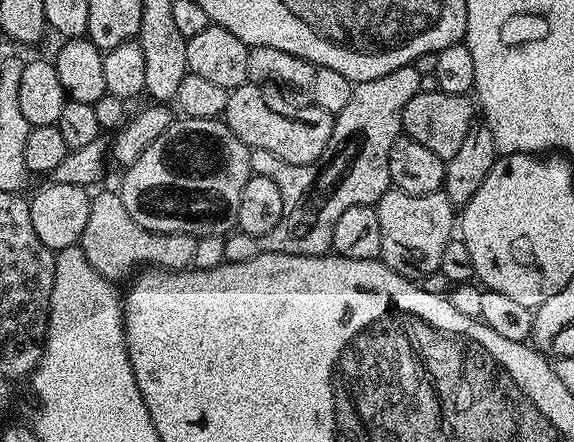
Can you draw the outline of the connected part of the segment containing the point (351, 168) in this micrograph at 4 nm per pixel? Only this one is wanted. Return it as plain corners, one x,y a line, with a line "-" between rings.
413,64
403,65
378,79
353,84
350,103
335,114
332,138
328,146
314,159
314,163
295,165
270,155
270,151
254,149
250,152
253,174
274,179
282,191
282,219
278,227
261,237
228,235
225,261
245,261
267,253
281,253
295,257
323,257
332,248
334,223
346,207
375,206
392,185
390,179
390,147
401,136
402,111
416,93
421,92
420,74

